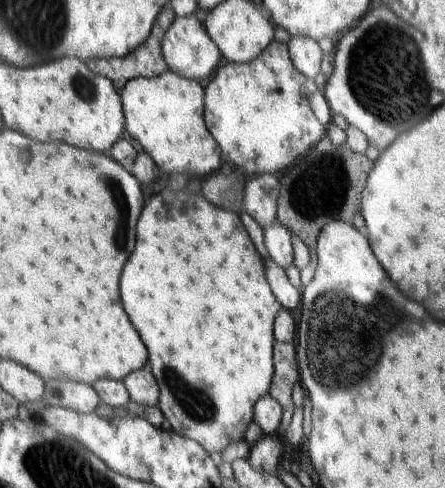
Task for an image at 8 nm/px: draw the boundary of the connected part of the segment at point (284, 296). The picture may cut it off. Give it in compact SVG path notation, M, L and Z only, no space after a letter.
M264 257L263 261L272 294L286 310L294 310L300 304L302 294L290 283L283 268L280 268L270 257Z

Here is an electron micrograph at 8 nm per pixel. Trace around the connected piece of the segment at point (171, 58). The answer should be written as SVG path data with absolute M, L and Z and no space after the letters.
M194 14L175 17L172 26L169 26L164 35L161 47L168 71L190 80L208 80L210 74L223 62L218 46L212 42L203 23L198 21Z

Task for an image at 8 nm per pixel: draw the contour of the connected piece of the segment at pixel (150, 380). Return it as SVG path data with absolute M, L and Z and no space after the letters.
M150 363L139 371L131 372L123 383L127 385L128 392L136 404L144 406L156 406L159 401L159 386L151 371Z

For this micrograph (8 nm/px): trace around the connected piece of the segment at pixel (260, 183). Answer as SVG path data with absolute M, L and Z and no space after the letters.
M270 173L246 179L241 208L250 214L262 229L277 219L279 188L278 180Z

